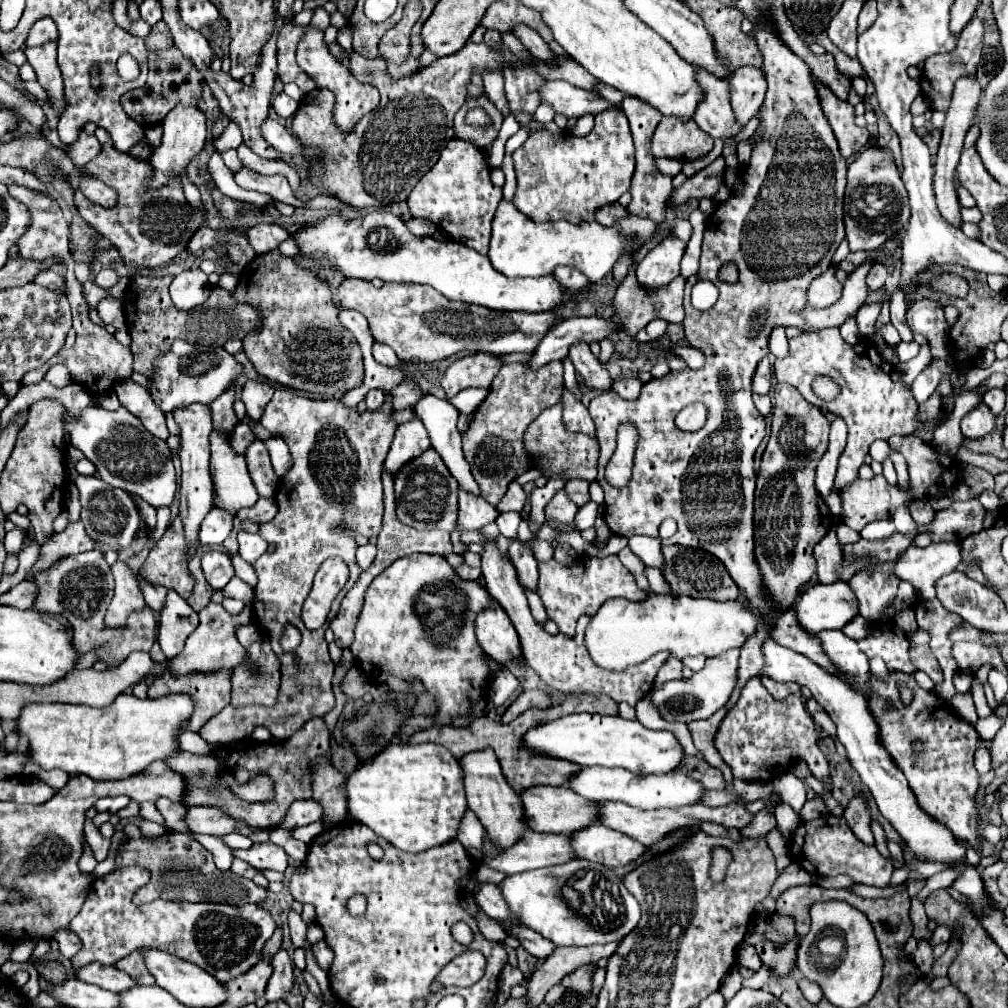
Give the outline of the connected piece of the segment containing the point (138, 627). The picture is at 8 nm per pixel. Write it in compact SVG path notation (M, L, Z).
M98 550L74 554L60 558L50 566L48 570L38 572L30 582L38 586L38 594L34 600L34 608L44 614L56 614L68 620L74 632L74 648L78 654L96 652L100 662L106 662L110 666L118 666L130 652L150 652L154 640L156 640L156 620L152 616L152 610L146 606L142 612L136 612L128 618L128 628L122 632L112 632L104 626L104 614L112 600L114 592L114 580L110 574L110 566L104 560L104 554Z

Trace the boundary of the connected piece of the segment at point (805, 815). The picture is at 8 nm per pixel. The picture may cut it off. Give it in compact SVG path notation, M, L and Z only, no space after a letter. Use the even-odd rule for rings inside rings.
M816 794L816 798L812 798L804 804L804 808L800 810L800 818L802 820L814 820L814 818L820 818L822 814L826 814L826 812L828 810L826 810L826 804L824 804L822 796Z

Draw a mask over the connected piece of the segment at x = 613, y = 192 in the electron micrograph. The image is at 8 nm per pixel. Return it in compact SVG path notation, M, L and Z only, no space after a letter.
M620 108L604 110L596 114L596 124L590 134L578 138L567 133L551 133L537 131L528 136L528 140L512 154L516 178L518 178L518 192L514 196L514 206L526 214L534 222L544 220L568 220L572 224L580 224L586 220L594 220L594 210L616 202L628 188L630 178L634 174L634 144L628 126L628 118Z

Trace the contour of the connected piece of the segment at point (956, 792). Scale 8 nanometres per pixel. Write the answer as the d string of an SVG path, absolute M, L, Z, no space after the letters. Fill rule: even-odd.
M890 672L888 682L874 682L874 692L876 696L870 698L870 710L880 726L882 744L898 768L906 774L918 804L938 822L946 824L960 842L978 848L982 842L976 828L978 810L974 806L974 794L980 784L978 772L974 768L974 752L982 744L978 732L954 710L950 710L934 692L922 690L908 674ZM898 684L904 684L916 692L916 700L912 700L908 706L900 698ZM886 698L894 702L894 710L884 708ZM914 742L922 744L920 752L914 752Z

